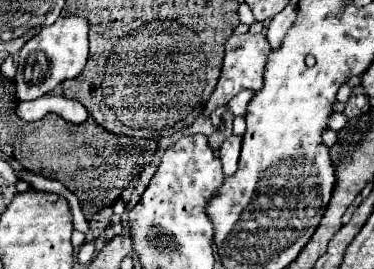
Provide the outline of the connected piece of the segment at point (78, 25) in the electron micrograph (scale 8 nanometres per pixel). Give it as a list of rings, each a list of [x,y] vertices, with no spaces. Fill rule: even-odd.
[[[67,16],[57,18],[55,24],[43,28],[35,38],[31,38],[21,50],[19,50],[19,62],[17,62],[17,98],[21,100],[35,100],[43,94],[49,94],[55,86],[69,78],[77,78],[87,62],[89,56],[89,40],[87,40],[89,24],[81,16]]]

